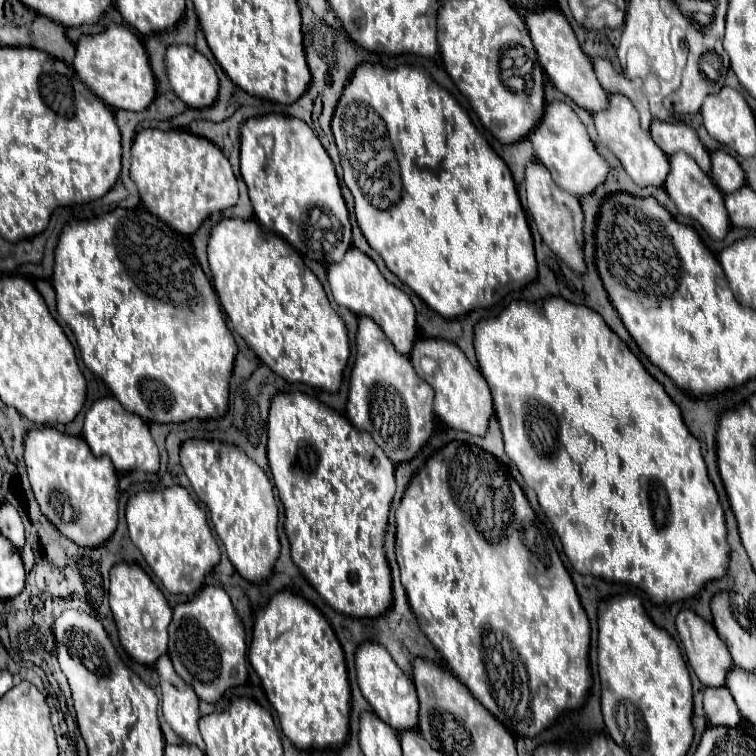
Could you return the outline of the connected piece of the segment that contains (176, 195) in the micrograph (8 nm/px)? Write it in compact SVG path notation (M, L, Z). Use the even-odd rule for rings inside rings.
M140 130L132 144L132 166L130 176L138 186L142 204L148 212L158 216L162 222L170 224L176 232L194 234L196 228L214 212L222 212L236 204L238 182L232 172L230 162L224 158L222 150L206 138L194 136L186 130Z

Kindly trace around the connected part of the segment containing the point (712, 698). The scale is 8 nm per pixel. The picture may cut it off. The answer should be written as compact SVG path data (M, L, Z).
M726 686L704 688L704 712L712 726L736 726L742 720Z

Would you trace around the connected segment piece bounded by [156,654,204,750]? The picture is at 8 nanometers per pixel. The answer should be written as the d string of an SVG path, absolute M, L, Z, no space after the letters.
M164 654L156 662L162 688L162 712L172 730L188 744L204 750L204 740L198 730L198 696L190 684L186 684L172 666L172 660Z

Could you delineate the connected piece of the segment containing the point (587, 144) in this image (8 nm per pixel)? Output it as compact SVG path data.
M554 100L552 104L548 104L544 108L544 116L538 128L530 132L528 140L534 146L536 158L550 170L550 174L554 176L554 182L566 192L578 198L588 196L596 190L598 184L606 180L606 174L608 174L606 160L602 160L602 156L596 152L594 142L590 140L584 124L580 122L576 112L566 102Z

